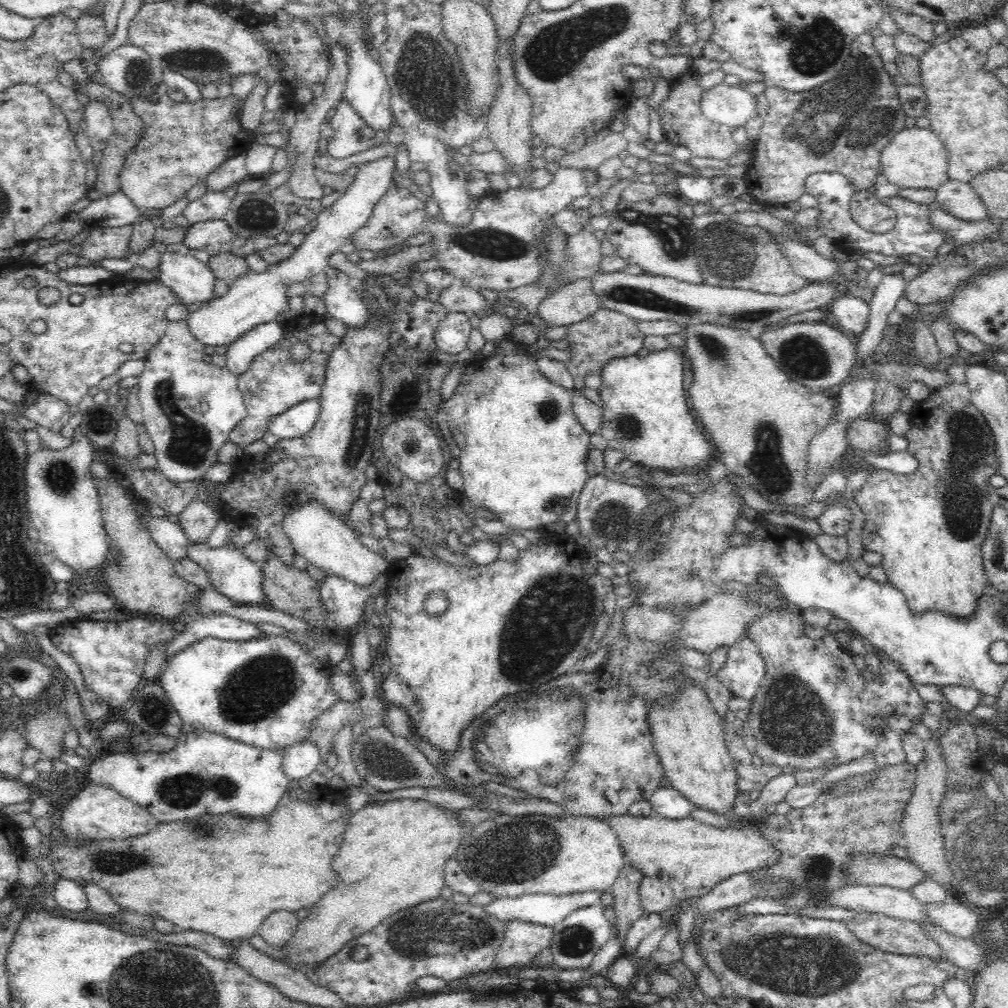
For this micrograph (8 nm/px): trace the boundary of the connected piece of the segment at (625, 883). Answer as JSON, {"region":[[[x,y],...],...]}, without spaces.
{"region":[[[625,862],[610,890],[614,896],[613,909],[621,939],[624,938],[628,926],[646,913],[640,901],[640,883],[643,878],[644,874],[634,868],[633,864]]]}

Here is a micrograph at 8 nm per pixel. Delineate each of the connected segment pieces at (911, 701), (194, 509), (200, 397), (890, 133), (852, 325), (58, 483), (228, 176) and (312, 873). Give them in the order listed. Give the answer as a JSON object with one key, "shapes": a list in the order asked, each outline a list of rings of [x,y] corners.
{"shapes":[[[[767,609],[766,613],[747,627],[746,637],[760,648],[766,676],[756,697],[752,699],[748,720],[740,732],[756,738],[756,752],[764,764],[812,770],[825,764],[847,764],[869,753],[874,755],[877,768],[907,762],[900,736],[902,732],[913,732],[912,722],[920,720],[926,706],[907,673],[896,667],[882,652],[882,674],[873,682],[866,682],[854,665],[853,656],[841,647],[834,635],[828,634],[821,640],[807,638],[802,630],[800,613],[782,609]]],[[[197,498],[188,504],[178,516],[189,544],[206,542],[218,522],[218,512]]],[[[192,302],[184,304],[187,316],[183,319],[170,321],[167,331],[162,338],[150,347],[147,355],[142,359],[144,369],[138,376],[138,403],[143,416],[143,426],[147,428],[149,437],[155,446],[158,467],[166,478],[174,482],[199,481],[204,479],[206,470],[216,460],[216,451],[229,438],[230,430],[240,423],[246,415],[246,405],[242,400],[238,377],[226,366],[216,366],[204,360],[204,355],[210,352],[202,344],[189,327],[189,314],[198,310],[206,302]]],[[[864,33],[858,35],[856,39],[853,40],[851,44],[851,53],[846,59],[844,64],[844,68],[838,72],[838,76],[836,78],[832,78],[832,80],[828,80],[826,83],[820,84],[820,86],[816,86],[814,89],[810,88],[810,90],[802,91],[802,92],[792,92],[788,90],[784,90],[780,87],[768,87],[764,92],[761,92],[756,97],[756,104],[757,104],[757,112],[763,119],[763,125],[760,130],[760,135],[756,138],[754,145],[755,151],[753,153],[753,157],[751,159],[751,164],[749,165],[749,169],[747,175],[745,177],[748,187],[748,193],[756,199],[757,203],[766,204],[768,206],[786,206],[788,202],[798,201],[799,198],[806,192],[806,178],[809,175],[818,173],[818,172],[838,172],[850,179],[856,188],[858,188],[858,192],[856,192],[856,196],[852,198],[852,208],[856,206],[858,208],[858,218],[856,218],[856,222],[860,225],[863,229],[873,233],[883,233],[883,232],[890,232],[891,228],[894,228],[897,222],[897,213],[890,208],[890,206],[874,206],[872,202],[858,202],[859,194],[868,194],[868,189],[873,186],[873,183],[877,180],[877,173],[881,168],[880,162],[882,160],[882,152],[884,152],[884,148],[894,140],[894,136],[898,135],[898,132],[906,129],[906,113],[903,111],[902,103],[897,95],[897,88],[899,86],[896,85],[893,77],[891,74],[886,72],[884,68],[880,53],[876,50],[874,46],[873,36],[870,33]]],[[[843,291],[831,302],[827,312],[834,316],[838,328],[855,337],[866,328],[870,305],[864,299]]],[[[78,428],[72,436],[71,444],[65,448],[53,450],[46,446],[46,448],[35,451],[28,450],[26,464],[24,464],[24,492],[26,493],[27,509],[32,527],[37,529],[39,539],[48,545],[50,552],[73,571],[102,567],[110,555],[110,547],[108,547],[98,504],[98,489],[96,489],[95,478],[92,477],[90,471],[90,464],[95,460],[95,450],[93,444],[85,438],[85,435]]],[[[246,153],[238,154],[208,174],[204,180],[208,191],[224,191],[228,187],[234,187],[241,181],[251,178],[252,176],[245,166],[246,159]]],[[[327,783],[324,786],[318,786],[308,791],[300,787],[297,789],[288,788],[282,794],[280,800],[278,800],[278,804],[274,806],[272,814],[266,816],[266,820],[250,820],[250,818],[246,818],[245,816],[238,818],[238,816],[231,812],[226,812],[226,814],[198,814],[198,816],[182,818],[180,822],[174,822],[172,820],[172,822],[159,823],[154,830],[150,830],[146,834],[133,836],[124,840],[82,841],[80,847],[77,846],[74,848],[68,839],[61,838],[60,842],[53,843],[50,851],[50,860],[55,872],[59,876],[69,878],[77,883],[83,880],[83,882],[97,884],[123,910],[131,910],[140,914],[158,914],[158,916],[170,920],[176,930],[182,930],[184,928],[185,931],[190,928],[190,930],[208,932],[222,940],[237,941],[238,939],[248,939],[254,936],[254,934],[257,934],[262,922],[266,920],[266,916],[270,916],[272,912],[278,912],[282,908],[296,912],[300,908],[314,906],[339,881],[338,875],[330,866],[332,866],[334,854],[338,852],[338,848],[342,844],[343,834],[351,816],[352,812],[345,805],[345,796],[343,796],[342,790],[336,790]]]]}

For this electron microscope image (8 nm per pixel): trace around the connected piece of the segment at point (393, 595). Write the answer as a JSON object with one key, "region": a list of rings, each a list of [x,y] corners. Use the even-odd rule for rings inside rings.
{"region":[[[546,529],[542,531],[541,539],[537,543],[528,542],[526,548],[518,550],[518,556],[512,562],[498,557],[490,564],[460,566],[443,561],[438,555],[426,558],[418,551],[414,551],[406,558],[390,561],[386,568],[385,589],[387,602],[385,608],[388,611],[387,620],[390,625],[384,629],[387,634],[384,640],[387,645],[385,655],[388,656],[392,665],[388,676],[385,677],[386,681],[382,684],[381,690],[384,691],[384,700],[396,706],[401,704],[410,715],[417,734],[421,738],[425,738],[430,745],[438,751],[454,753],[461,742],[460,732],[462,732],[462,728],[466,728],[466,724],[469,724],[472,718],[480,716],[492,704],[496,704],[506,695],[514,695],[523,690],[534,689],[534,687],[540,686],[542,682],[551,681],[574,670],[584,658],[587,647],[593,638],[594,628],[603,616],[606,594],[615,589],[611,578],[604,577],[598,572],[588,573],[584,570],[584,563],[588,560],[589,551],[589,549],[579,545],[567,533],[552,532]],[[436,590],[446,594],[448,608],[444,613],[430,614],[425,610],[424,601],[428,598],[428,594],[436,593]]]}

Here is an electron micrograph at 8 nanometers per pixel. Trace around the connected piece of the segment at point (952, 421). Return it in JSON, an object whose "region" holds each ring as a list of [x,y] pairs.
{"region":[[[957,381],[946,382],[940,388],[931,390],[926,400],[911,403],[907,408],[907,413],[910,416],[910,428],[905,432],[904,438],[907,441],[906,450],[916,457],[918,468],[914,472],[905,475],[892,472],[888,469],[874,467],[873,470],[870,470],[866,482],[860,488],[854,490],[853,500],[864,512],[865,516],[865,524],[861,531],[863,548],[882,555],[881,564],[884,570],[886,570],[887,580],[890,581],[892,586],[903,592],[908,607],[910,607],[910,611],[914,614],[936,610],[960,618],[972,617],[976,609],[976,600],[980,598],[985,586],[989,584],[986,573],[984,573],[981,546],[984,538],[986,538],[994,508],[992,501],[989,500],[989,492],[992,490],[989,480],[991,476],[999,473],[1000,463],[995,455],[993,432],[990,425],[988,425],[988,421],[984,419],[980,410],[967,399],[967,396],[967,389],[961,383]]]}

